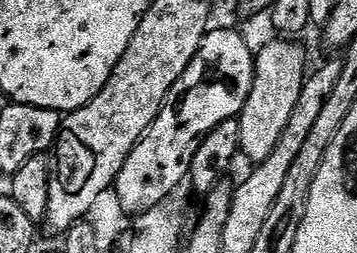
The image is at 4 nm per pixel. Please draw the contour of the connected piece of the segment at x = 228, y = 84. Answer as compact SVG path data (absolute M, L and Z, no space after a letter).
M217 29L207 31L196 57L192 57L188 69L180 73L180 81L176 81L168 97L164 97L164 105L156 121L152 121L142 140L130 150L128 161L124 161L124 169L120 169L114 181L113 189L119 195L120 205L127 216L145 215L146 211L159 205L160 201L168 197L177 186L185 184L190 174L192 157L196 157L196 149L200 149L201 139L212 133L216 125L229 119L237 119L241 115L248 101L248 93L252 93L254 56L255 52L252 47L250 51L244 36L237 35L234 31L217 31Z

